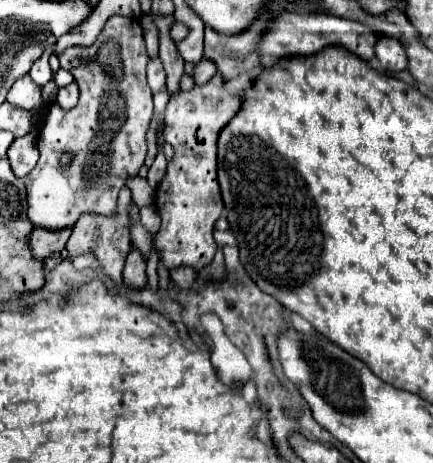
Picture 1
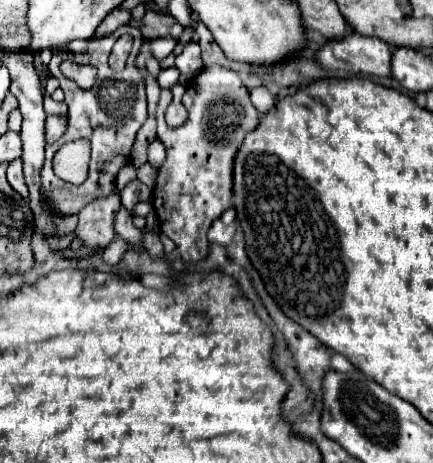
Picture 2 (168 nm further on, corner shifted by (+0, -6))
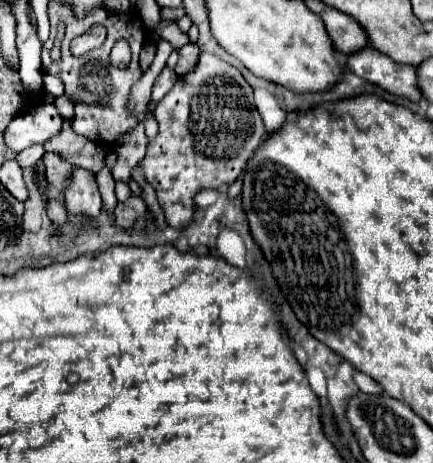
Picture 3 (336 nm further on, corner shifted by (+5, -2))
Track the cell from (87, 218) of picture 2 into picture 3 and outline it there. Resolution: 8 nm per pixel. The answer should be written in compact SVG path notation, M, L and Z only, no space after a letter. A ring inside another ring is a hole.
M75 168L73 184L65 192L65 208L71 214L85 214L89 218L99 218L101 206L103 202L97 190L95 174L85 168Z

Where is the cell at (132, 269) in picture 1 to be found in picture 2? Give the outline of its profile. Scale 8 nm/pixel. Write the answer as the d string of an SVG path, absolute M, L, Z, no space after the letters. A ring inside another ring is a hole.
M120 206L120 210L116 212L116 220L114 220L114 232L118 236L122 236L126 242L130 242L130 246L134 248L142 248L140 240L142 240L142 230L136 230L136 226L132 224L132 214Z

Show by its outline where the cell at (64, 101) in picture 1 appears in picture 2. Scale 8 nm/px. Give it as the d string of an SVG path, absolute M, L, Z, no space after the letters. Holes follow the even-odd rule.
M48 116L46 118L46 144L54 144L66 132L66 116Z

